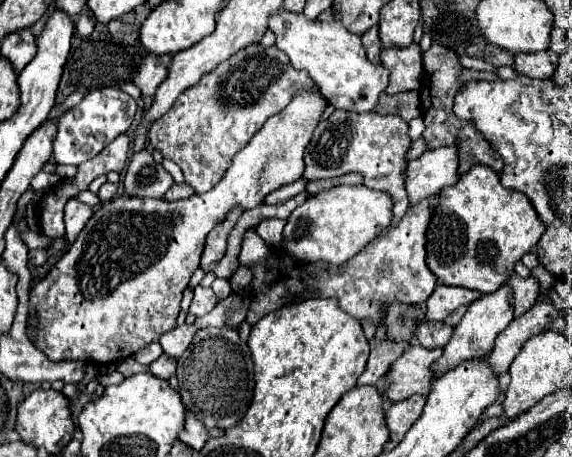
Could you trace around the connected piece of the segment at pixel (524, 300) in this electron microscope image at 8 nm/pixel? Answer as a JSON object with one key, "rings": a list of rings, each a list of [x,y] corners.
{"rings":[[[513,275],[509,281],[507,281],[511,287],[513,287],[513,299],[515,299],[515,317],[523,315],[525,311],[529,311],[533,307],[533,303],[537,301],[539,297],[539,281],[529,275],[529,277],[519,277],[519,275]]]}

